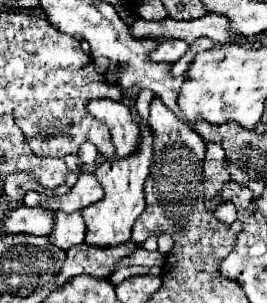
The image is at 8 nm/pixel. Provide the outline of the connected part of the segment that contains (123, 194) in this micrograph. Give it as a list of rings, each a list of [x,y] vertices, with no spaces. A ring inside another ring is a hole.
[[[140,122],[138,128],[140,128],[140,144],[136,152],[132,152],[132,156],[112,162],[106,160],[98,164],[94,170],[96,180],[102,182],[104,198],[82,210],[82,218],[86,222],[86,242],[92,246],[116,246],[128,242],[136,218],[146,210],[144,182],[148,180],[150,164],[154,160],[154,136],[150,134],[146,122]]]

